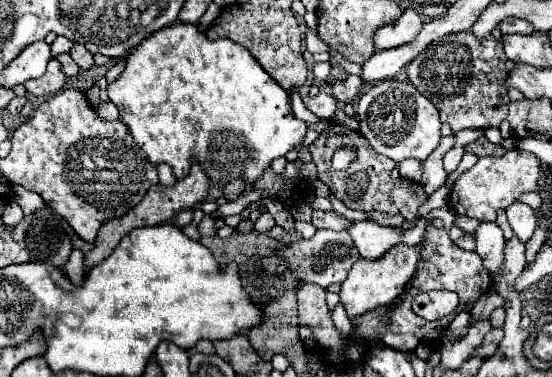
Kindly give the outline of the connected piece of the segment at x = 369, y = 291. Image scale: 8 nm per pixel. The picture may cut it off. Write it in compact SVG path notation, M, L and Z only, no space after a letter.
M394 245L386 255L382 255L380 259L364 259L360 257L346 281L342 283L342 291L340 291L340 301L344 303L346 311L348 311L348 317L356 317L356 315L362 315L378 305L390 305L402 291L404 291L404 285L412 279L412 273L416 269L416 263L418 263L418 253L420 247L414 245L414 247L408 247L408 245Z

